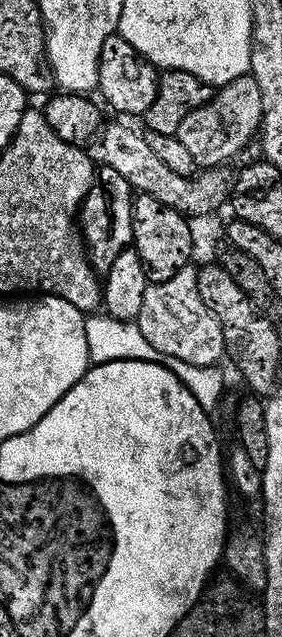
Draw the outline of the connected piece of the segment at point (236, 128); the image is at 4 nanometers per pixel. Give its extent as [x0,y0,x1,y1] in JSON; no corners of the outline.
[176,75,262,167]

